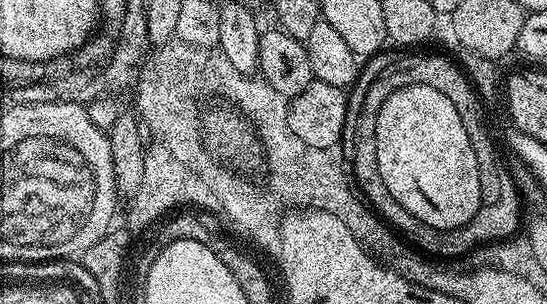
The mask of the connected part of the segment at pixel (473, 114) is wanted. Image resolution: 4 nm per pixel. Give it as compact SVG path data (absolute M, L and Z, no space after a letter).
M416 54L413 58L404 58L389 74L380 74L368 86L364 99L360 102L360 111L355 111L356 131L352 134L352 178L356 181L358 189L364 193L364 198L389 222L387 224L393 231L401 235L409 234L411 241L422 243L422 232L419 221L394 196L390 196L390 188L386 188L386 180L382 180L382 172L378 172L378 144L376 143L376 125L378 124L378 112L382 112L382 104L395 90L401 90L404 86L429 86L438 88L447 93L450 104L458 108L458 116L462 116L462 124L468 129L468 135L472 141L472 147L478 160L478 172L480 173L480 197L483 204L495 204L504 195L506 178L502 173L501 163L496 163L496 150L492 147L492 138L484 127L484 110L482 99L473 86L473 82L465 74L459 65L452 63L444 54Z

